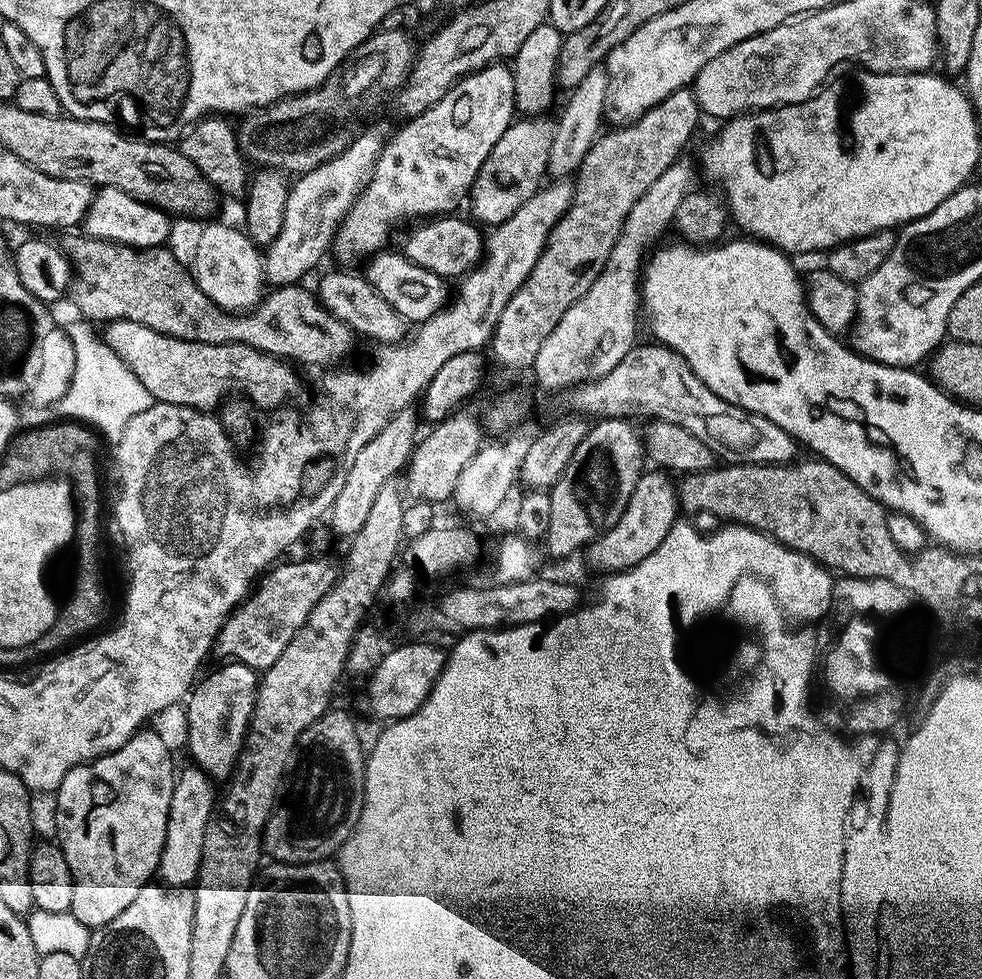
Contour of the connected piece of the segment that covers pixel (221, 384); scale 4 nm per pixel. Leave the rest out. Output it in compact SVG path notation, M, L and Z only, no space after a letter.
M109 320L103 328L104 343L126 362L134 378L150 390L153 401L161 404L216 410L229 396L239 394L248 397L257 409L280 410L287 405L284 404L287 400L294 399L300 392L297 369L291 363L248 344L203 344L183 340L129 320Z

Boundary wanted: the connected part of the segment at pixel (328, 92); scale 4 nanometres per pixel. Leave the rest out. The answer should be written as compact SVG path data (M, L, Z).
M405 29L377 30L366 42L362 42L352 51L351 56L340 65L337 76L327 76L317 88L312 88L309 92L297 92L295 96L288 96L268 108L257 108L256 111L247 113L241 119L244 121L235 129L240 151L253 165L279 168L281 172L289 174L310 172L328 160L333 160L338 154L349 151L350 135L348 136L346 129L336 128L336 120L344 124L351 116L360 116L367 108L374 107L376 100L382 99L383 96L391 97L403 88L418 55L417 45L412 45L407 34Z

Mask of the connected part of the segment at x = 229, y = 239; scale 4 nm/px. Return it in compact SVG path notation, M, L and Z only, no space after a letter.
M228 224L206 225L196 240L196 257L193 258L192 264L190 263L190 268L197 286L202 290L202 294L206 294L206 298L213 300L225 312L243 314L251 312L260 303L266 292L266 281L261 249L252 243L247 231L237 228L231 228Z

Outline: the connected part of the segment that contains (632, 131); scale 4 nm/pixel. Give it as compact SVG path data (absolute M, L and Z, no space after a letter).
M686 87L670 94L670 98L662 98L658 106L646 110L646 114L642 114L631 124L613 127L608 130L612 132L605 131L596 137L594 146L590 146L586 158L580 164L579 172L575 175L572 205L554 226L534 270L530 272L530 278L526 278L526 282L510 298L510 302L506 302L506 310L502 310L502 318L498 318L490 349L492 348L492 356L502 371L527 373L533 367L542 342L546 341L566 310L574 306L598 278L634 204L666 169L682 156L685 151L683 148L691 142L700 120L702 121L702 113L700 103L696 101L695 91L691 87Z

